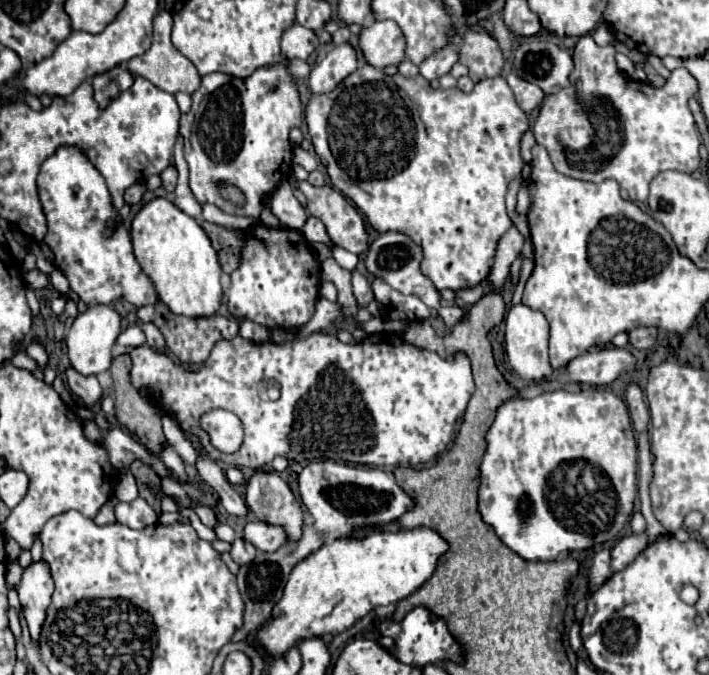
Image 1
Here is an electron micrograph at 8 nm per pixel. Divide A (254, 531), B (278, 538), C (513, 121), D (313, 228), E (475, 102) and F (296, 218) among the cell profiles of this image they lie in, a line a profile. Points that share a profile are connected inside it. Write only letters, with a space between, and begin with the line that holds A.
A B
C E
D
F

